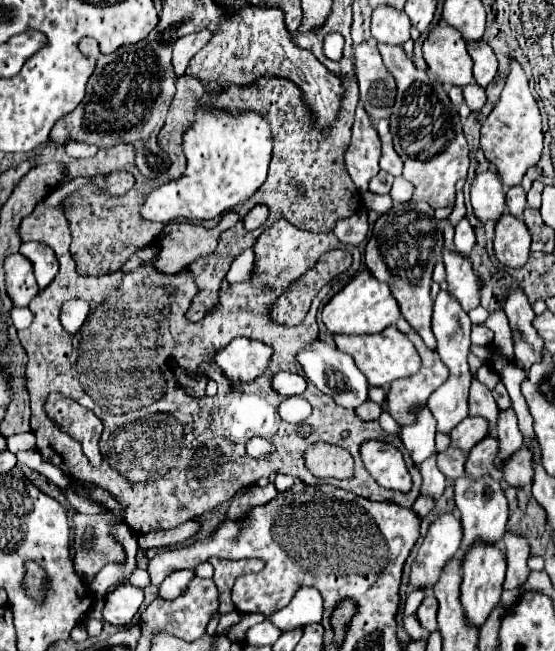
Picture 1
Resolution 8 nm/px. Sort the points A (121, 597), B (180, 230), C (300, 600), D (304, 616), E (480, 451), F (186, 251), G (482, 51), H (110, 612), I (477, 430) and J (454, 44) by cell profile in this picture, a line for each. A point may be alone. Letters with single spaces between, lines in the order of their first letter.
A H
B F
C D
E
G
I
J

